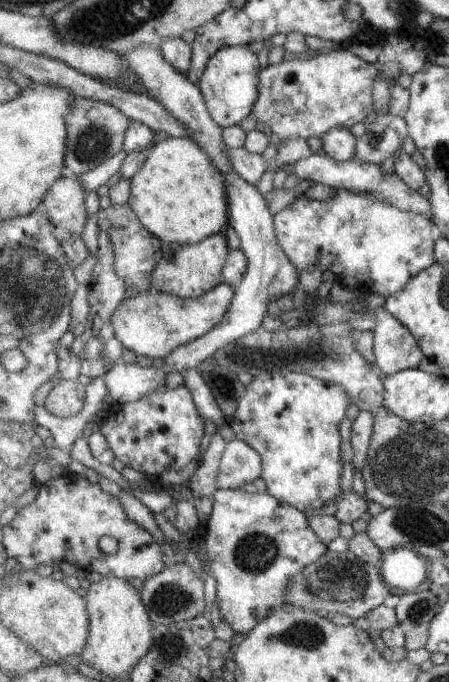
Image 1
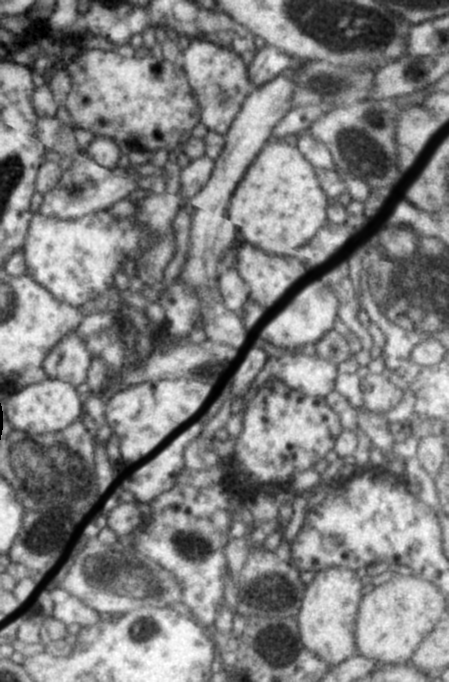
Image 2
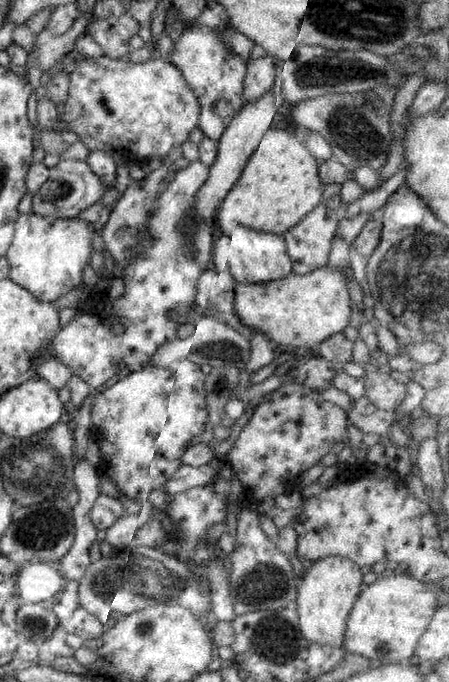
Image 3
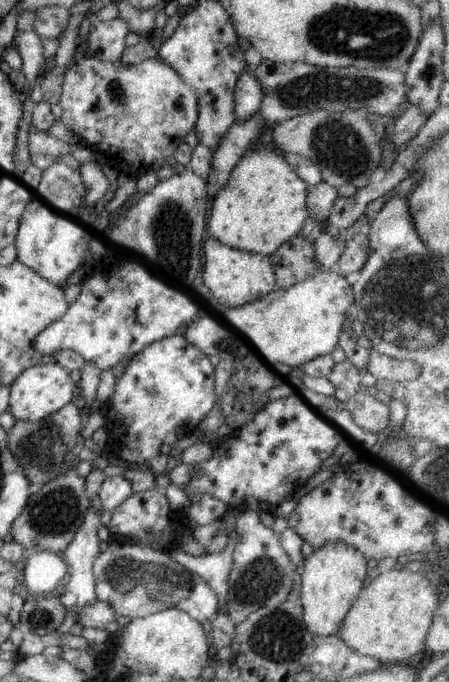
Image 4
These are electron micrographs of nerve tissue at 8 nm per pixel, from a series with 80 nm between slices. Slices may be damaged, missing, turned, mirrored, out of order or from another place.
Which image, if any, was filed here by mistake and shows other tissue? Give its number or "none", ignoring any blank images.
none

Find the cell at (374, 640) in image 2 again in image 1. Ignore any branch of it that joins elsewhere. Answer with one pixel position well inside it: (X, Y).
(51, 616)

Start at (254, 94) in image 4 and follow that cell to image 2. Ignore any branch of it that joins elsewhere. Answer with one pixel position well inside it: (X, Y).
(266, 63)

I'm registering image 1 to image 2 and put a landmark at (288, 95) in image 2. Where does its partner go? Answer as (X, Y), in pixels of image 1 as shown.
(162, 90)

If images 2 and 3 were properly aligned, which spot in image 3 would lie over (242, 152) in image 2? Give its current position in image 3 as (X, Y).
(238, 154)

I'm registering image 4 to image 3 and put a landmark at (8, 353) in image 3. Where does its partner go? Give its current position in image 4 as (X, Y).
(19, 334)

